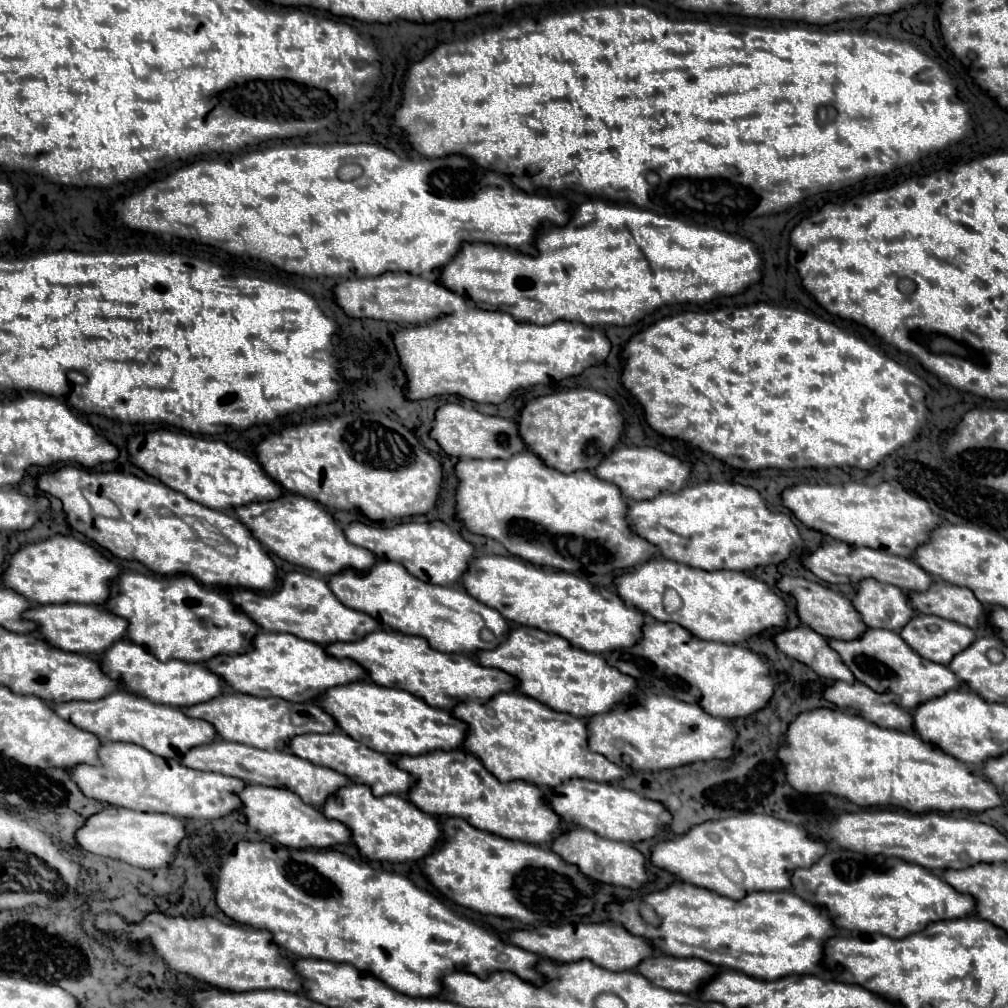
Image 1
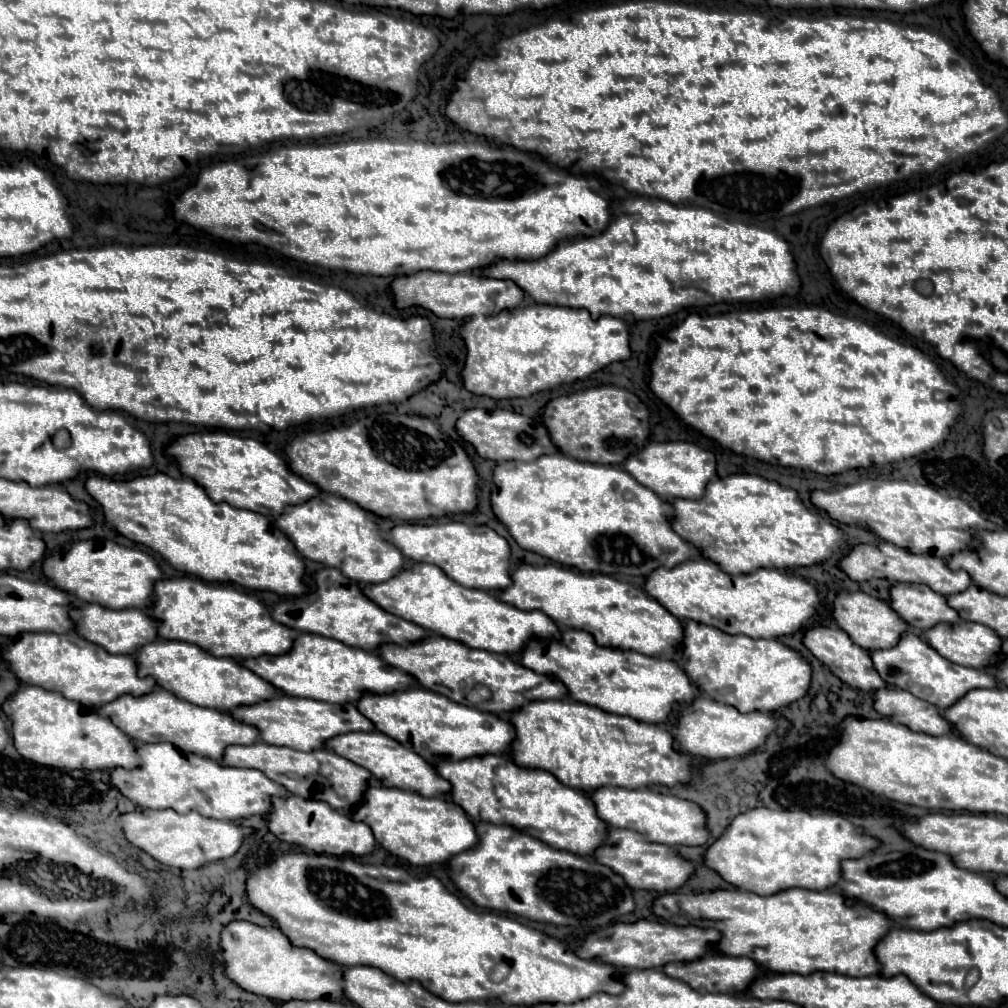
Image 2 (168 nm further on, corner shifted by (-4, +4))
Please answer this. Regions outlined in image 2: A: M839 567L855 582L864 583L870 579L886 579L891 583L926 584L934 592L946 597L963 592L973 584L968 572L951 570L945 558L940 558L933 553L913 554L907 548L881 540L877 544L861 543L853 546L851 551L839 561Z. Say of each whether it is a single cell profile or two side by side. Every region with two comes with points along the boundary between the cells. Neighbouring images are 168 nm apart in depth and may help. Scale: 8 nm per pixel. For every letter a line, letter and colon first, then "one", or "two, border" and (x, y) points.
A: one

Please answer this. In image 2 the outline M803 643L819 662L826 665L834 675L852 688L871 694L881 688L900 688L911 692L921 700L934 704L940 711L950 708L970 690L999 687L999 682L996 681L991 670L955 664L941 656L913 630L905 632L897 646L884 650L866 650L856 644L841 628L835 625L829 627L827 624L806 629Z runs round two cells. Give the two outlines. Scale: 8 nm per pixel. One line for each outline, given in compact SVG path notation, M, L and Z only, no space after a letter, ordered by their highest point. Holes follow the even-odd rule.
M826 624L806 629L803 643L819 662L826 665L834 675L838 676L845 684L852 686L852 688L873 694L876 690L889 687L888 683L884 682L881 676L878 675L873 661L871 661L870 650L856 644L848 636L848 633L841 628L835 625L829 627Z
M913 630L905 632L897 646L884 650L873 650L870 654L878 675L888 683L889 687L907 690L921 700L934 704L940 711L950 708L970 690L999 687L999 682L996 681L991 670L980 670L955 664L941 656L935 648L921 638L920 634L915 634Z

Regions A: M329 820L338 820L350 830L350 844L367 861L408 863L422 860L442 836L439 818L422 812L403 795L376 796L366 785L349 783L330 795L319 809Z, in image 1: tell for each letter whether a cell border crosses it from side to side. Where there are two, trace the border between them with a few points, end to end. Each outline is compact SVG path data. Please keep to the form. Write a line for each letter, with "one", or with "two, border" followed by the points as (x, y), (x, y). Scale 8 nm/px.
A: one

